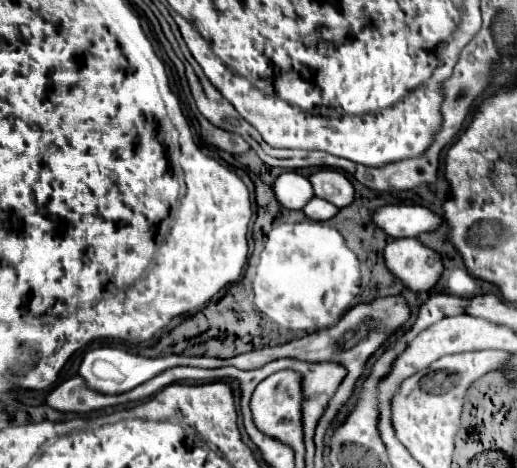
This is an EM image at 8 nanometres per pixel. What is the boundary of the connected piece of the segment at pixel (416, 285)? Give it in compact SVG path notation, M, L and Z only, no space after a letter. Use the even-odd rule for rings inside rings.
M415 238L387 242L383 248L383 258L387 270L413 292L431 290L443 272L439 254Z

